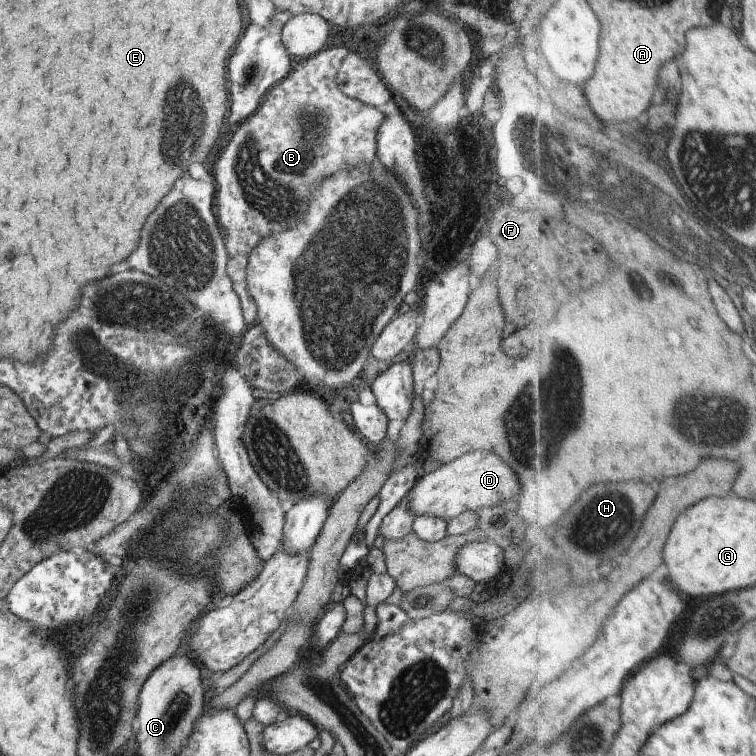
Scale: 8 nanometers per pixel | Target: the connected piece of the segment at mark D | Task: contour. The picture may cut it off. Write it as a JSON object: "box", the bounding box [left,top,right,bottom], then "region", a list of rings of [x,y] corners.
{"box":[404,452,519,520],"region":[[[469,452],[465,456],[443,463],[436,470],[418,478],[416,482],[404,496],[414,518],[420,514],[428,514],[448,520],[465,511],[498,506],[499,502],[505,502],[505,506],[509,506],[519,490],[519,482],[513,470],[499,455],[491,452]]]}

